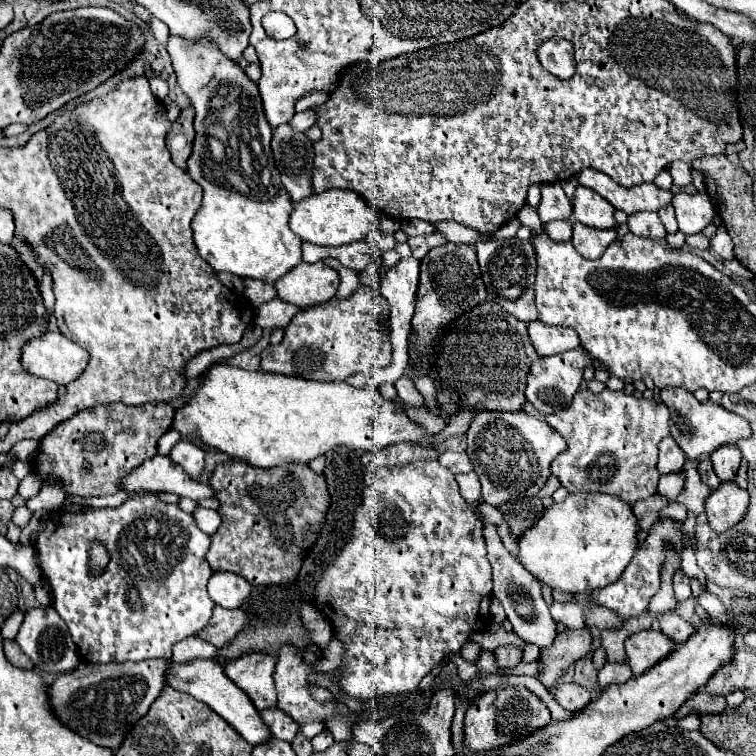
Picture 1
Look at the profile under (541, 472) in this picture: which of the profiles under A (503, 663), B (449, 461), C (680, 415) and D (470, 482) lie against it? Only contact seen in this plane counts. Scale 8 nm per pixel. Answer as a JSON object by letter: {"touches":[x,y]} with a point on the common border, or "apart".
{"A":"apart","B":{"touches":[470,460]},"C":"apart","D":{"touches":[479,483]}}

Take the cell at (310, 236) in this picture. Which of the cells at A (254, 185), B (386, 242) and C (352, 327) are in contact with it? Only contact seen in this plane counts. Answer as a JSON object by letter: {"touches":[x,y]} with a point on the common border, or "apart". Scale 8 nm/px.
{"A":{"touches":[291,228]},"B":{"touches":[371,231]},"C":"apart"}

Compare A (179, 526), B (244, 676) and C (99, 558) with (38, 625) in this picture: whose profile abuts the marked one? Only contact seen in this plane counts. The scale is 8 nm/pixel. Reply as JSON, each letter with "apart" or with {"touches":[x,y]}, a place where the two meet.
{"A":{"touches":[68,631]},"B":"apart","C":"apart"}

